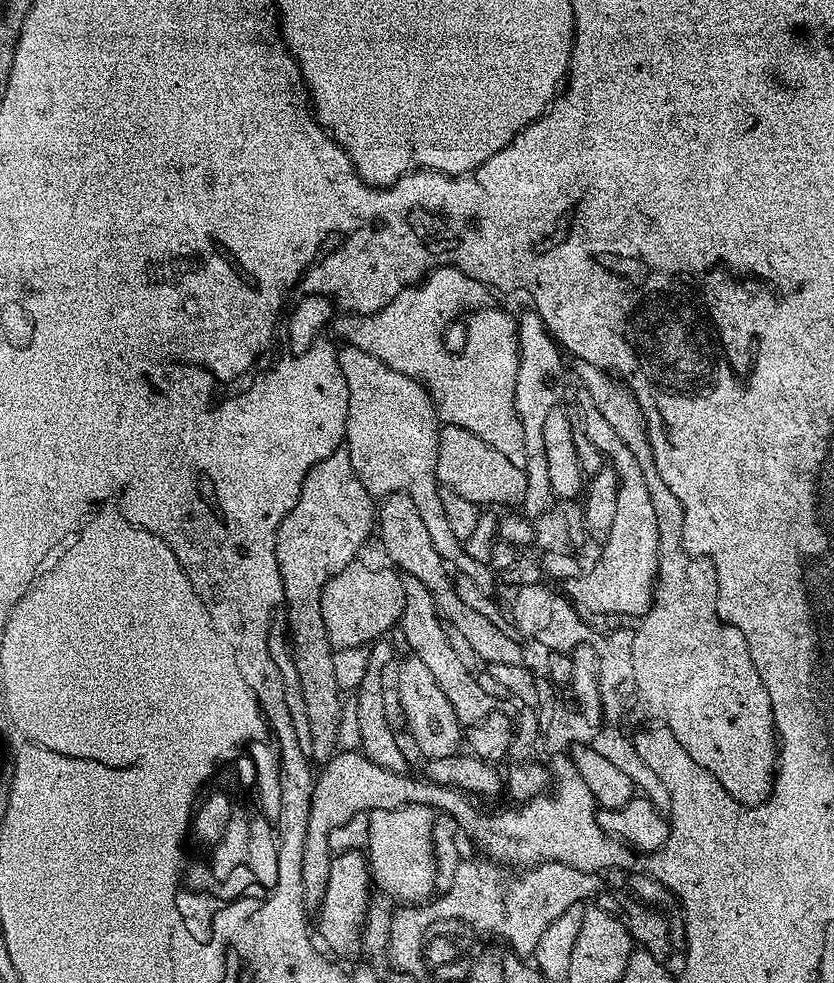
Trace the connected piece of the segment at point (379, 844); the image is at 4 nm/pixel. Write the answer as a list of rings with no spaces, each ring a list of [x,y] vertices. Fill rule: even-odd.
[[[407,804],[397,808],[373,808],[367,813],[368,872],[371,881],[373,878],[377,890],[386,899],[415,905],[421,899],[419,896],[424,884],[433,883],[437,862],[432,849],[432,831],[436,817],[434,809],[421,804]]]

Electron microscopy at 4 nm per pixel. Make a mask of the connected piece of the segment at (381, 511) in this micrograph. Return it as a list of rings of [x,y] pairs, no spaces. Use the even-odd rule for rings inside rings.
[[[393,492],[392,495],[383,497],[378,508],[378,536],[384,543],[384,552],[389,556],[391,563],[404,576],[413,576],[430,590],[430,598],[434,598],[434,606],[437,610],[443,609],[444,604],[460,604],[458,590],[453,584],[453,573],[449,565],[434,550],[434,541],[430,539],[430,533],[426,525],[422,523],[422,517],[418,515],[418,506],[414,506],[414,498],[410,498],[405,492]]]

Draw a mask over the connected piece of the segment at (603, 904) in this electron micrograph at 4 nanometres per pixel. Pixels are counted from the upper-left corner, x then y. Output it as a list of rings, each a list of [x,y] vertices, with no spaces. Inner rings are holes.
[[[633,850],[632,864],[627,865],[611,864],[600,865],[598,868],[577,868],[576,865],[569,864],[567,860],[552,859],[552,856],[547,856],[541,857],[540,860],[535,860],[531,866],[545,868],[550,864],[557,864],[571,869],[572,872],[581,872],[583,877],[591,877],[592,882],[596,884],[596,891],[599,893],[598,907],[603,910],[605,917],[612,919],[612,921],[615,921],[615,924],[624,929],[624,934],[628,938],[629,962],[634,960],[638,954],[646,954],[652,960],[662,962],[665,966],[674,966],[675,964],[675,966],[682,966],[689,960],[689,945],[691,943],[688,936],[688,914],[682,907],[685,902],[683,897],[667,881],[662,880],[660,876],[656,876],[654,872],[649,871],[649,868],[640,867],[639,862],[653,858],[654,851],[652,850],[643,853]],[[640,876],[644,876],[644,880],[652,880],[652,884],[660,884],[660,888],[664,888],[664,892],[668,892],[668,896],[672,896],[672,904],[652,904],[652,900],[644,900],[644,896],[640,896],[640,892],[636,892],[636,888],[632,888],[632,880],[640,880]],[[632,910],[644,910],[644,912],[656,916],[660,920],[660,924],[664,924],[664,928],[666,928],[666,942],[668,942],[666,958],[656,958],[654,952],[648,948],[648,944],[634,934],[634,930],[632,930]],[[672,912],[676,912],[676,920],[680,920],[680,944],[676,944],[676,928],[672,928]]]

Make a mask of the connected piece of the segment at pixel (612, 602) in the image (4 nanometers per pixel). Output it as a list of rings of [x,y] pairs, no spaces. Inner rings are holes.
[[[626,450],[626,486],[620,486],[618,490],[613,525],[616,532],[610,532],[603,565],[596,574],[572,583],[572,592],[577,592],[580,600],[601,611],[636,612],[645,607],[652,574],[658,568],[658,521],[654,518],[654,506],[650,502],[646,482],[630,450]],[[626,594],[632,594],[632,598],[636,596],[640,600],[628,600]]]

